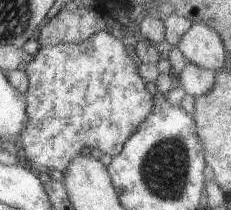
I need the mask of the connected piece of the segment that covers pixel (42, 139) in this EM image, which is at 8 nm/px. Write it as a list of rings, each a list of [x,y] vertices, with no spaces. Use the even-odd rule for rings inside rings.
[[[100,30],[76,44],[59,43],[39,48],[33,55],[25,70],[29,79],[25,91],[27,127],[19,135],[24,155],[31,167],[58,169],[64,173],[68,162],[82,151],[82,147],[99,149],[112,158],[122,151],[124,144],[153,108],[152,93],[146,88],[139,67],[126,49],[124,42],[114,37],[109,30]]]

